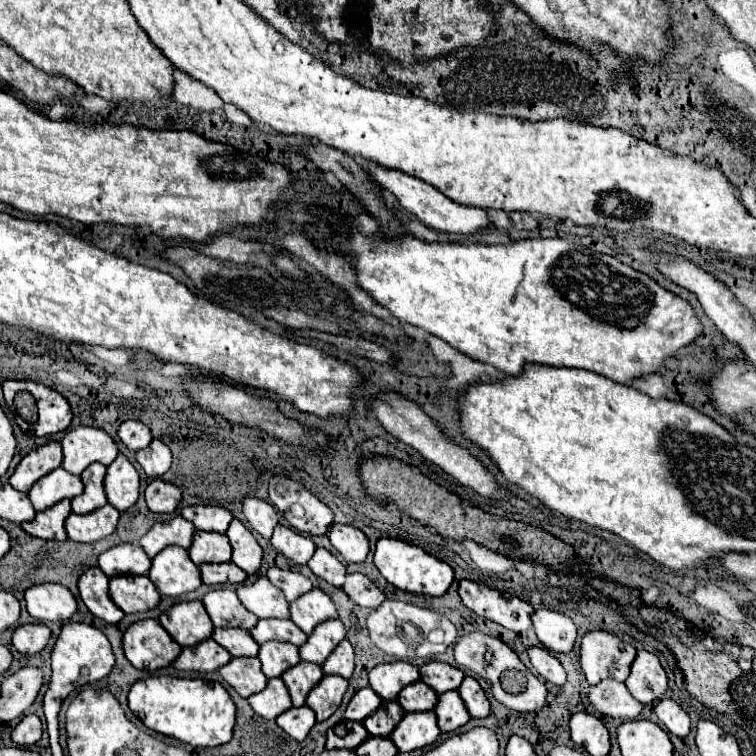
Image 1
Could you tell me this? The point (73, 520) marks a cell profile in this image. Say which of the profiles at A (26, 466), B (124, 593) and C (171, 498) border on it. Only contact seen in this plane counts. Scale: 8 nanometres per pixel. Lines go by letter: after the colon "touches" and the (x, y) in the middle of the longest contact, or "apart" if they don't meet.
A: apart
B: apart
C: apart

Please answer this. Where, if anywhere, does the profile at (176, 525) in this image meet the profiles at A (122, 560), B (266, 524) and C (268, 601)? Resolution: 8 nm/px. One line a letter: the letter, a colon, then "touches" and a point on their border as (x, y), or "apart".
A: touches (145, 552)
B: apart
C: apart

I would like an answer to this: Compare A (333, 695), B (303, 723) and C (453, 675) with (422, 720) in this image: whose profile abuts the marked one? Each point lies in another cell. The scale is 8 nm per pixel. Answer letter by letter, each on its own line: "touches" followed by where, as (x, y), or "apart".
A: apart
B: apart
C: apart

